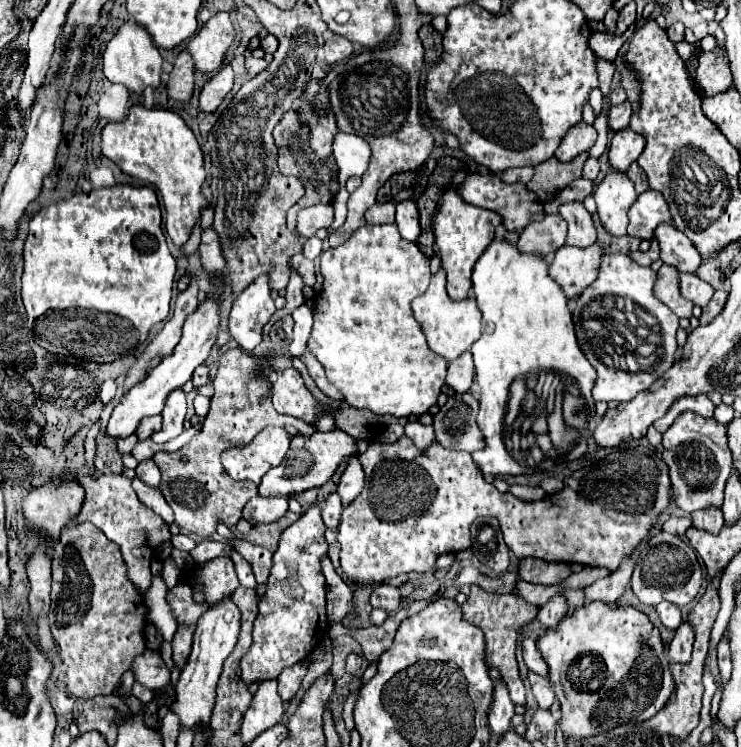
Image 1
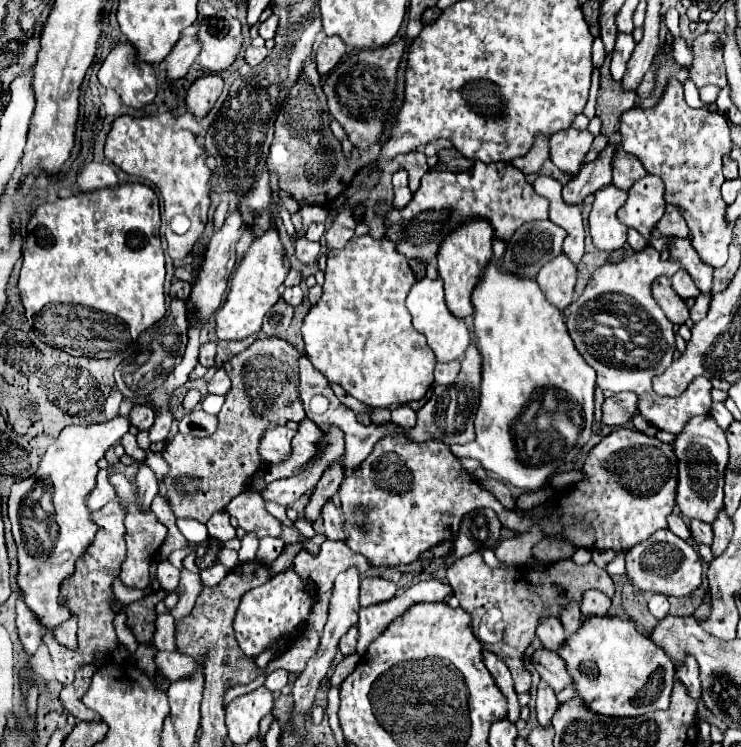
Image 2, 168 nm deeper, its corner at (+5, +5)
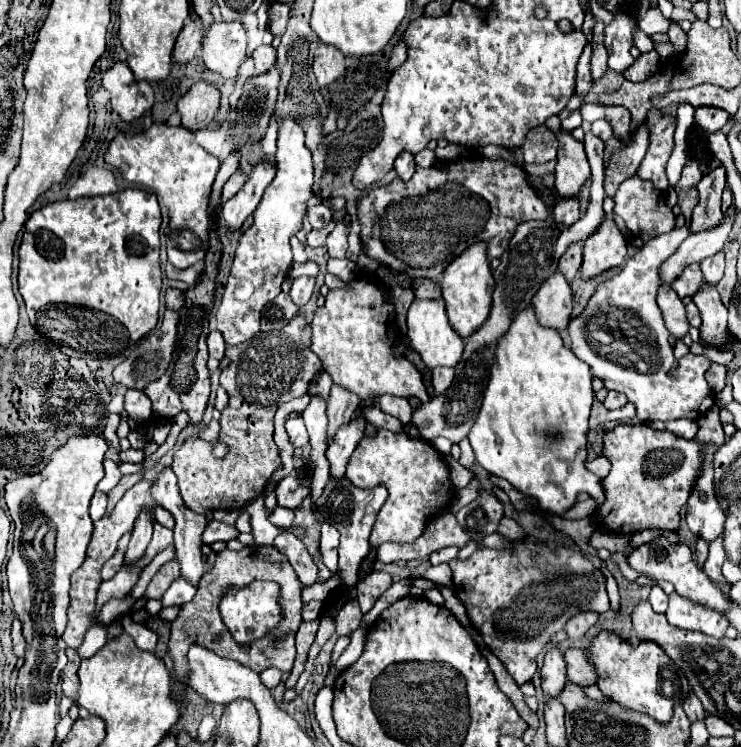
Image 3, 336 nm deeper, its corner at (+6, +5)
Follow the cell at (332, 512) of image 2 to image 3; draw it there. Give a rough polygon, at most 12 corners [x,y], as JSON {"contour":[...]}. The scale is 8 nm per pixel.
{"contour":[[333,524],[321,526],[323,564],[337,572],[339,532]]}

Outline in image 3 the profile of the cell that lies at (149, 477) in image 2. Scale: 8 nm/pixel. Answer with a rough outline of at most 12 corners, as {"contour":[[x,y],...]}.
{"contour":[[145,508],[133,528],[125,564],[143,558],[153,532],[151,510]]}

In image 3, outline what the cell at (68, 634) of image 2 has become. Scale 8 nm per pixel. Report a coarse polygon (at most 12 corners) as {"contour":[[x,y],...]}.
{"contour":[[67,650],[67,666],[61,674],[65,696],[77,696],[77,670],[81,656],[77,650]]}

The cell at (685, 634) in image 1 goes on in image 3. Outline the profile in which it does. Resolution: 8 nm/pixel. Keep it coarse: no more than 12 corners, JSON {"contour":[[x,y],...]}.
{"contour":[[695,694],[685,700],[683,710],[691,722],[703,720],[705,710]]}

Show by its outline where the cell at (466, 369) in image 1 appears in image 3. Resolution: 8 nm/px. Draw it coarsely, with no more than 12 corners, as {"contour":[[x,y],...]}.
{"contour":[[433,368],[433,382],[437,396],[453,382],[453,368]]}

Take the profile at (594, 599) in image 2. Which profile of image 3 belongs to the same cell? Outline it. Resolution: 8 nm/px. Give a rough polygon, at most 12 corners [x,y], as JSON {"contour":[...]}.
{"contour":[[581,612],[565,624],[569,640],[579,640],[595,626],[597,612]]}

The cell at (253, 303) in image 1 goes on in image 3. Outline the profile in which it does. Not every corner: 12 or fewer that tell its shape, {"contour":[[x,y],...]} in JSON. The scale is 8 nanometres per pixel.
{"contour":[[281,120],[277,176],[239,238],[217,330],[259,332],[291,268],[289,238],[313,196],[313,158]]}

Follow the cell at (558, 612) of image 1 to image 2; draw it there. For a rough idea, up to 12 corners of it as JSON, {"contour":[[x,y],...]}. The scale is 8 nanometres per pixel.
{"contour":[[542,616],[536,636],[546,650],[558,650],[566,640],[560,618]]}

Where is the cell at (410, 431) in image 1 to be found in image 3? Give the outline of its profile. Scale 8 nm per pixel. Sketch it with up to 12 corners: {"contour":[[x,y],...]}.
{"contour":[[387,394],[377,404],[385,414],[411,420],[413,410],[407,398]]}

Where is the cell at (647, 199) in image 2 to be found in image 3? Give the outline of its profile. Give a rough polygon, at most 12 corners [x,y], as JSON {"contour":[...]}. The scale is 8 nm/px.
{"contour":[[631,176],[615,214],[643,242],[675,228],[675,214],[649,180]]}

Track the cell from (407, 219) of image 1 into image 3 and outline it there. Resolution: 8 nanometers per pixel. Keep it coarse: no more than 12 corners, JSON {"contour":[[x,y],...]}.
{"contour":[[401,152],[395,170],[401,180],[409,180],[415,172],[411,152]]}

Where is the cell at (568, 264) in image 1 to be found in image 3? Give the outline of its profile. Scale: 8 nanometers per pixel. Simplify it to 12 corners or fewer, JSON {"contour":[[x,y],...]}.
{"contour":[[561,272],[533,296],[537,322],[557,332],[567,328],[571,286]]}

